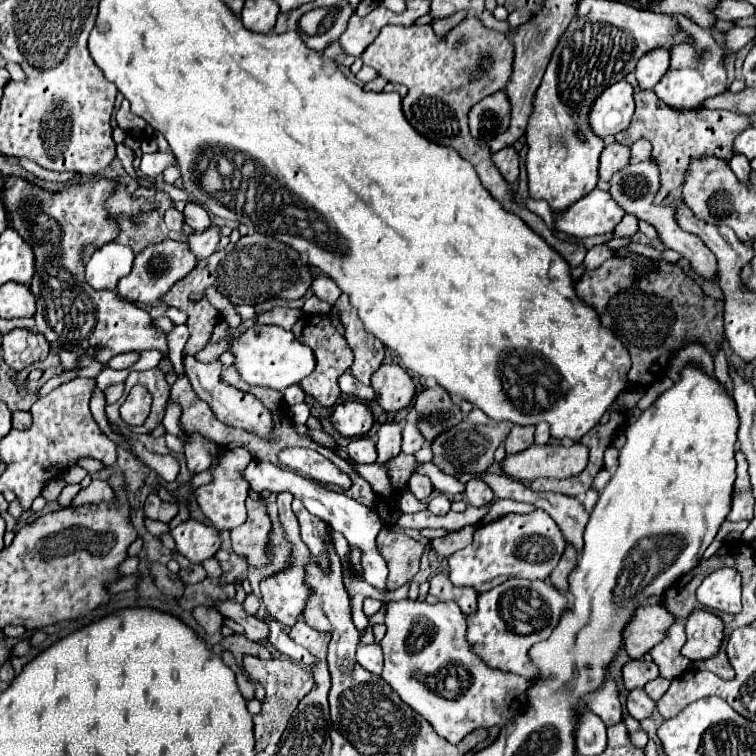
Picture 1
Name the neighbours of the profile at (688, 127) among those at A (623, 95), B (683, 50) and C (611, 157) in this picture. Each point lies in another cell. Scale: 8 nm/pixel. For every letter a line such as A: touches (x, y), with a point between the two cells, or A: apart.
A: touches (632, 115)
B: touches (672, 106)
C: touches (622, 143)

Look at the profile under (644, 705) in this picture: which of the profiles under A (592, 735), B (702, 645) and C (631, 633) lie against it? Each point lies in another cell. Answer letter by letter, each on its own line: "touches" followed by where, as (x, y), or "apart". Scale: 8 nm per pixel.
A: apart
B: apart
C: apart

